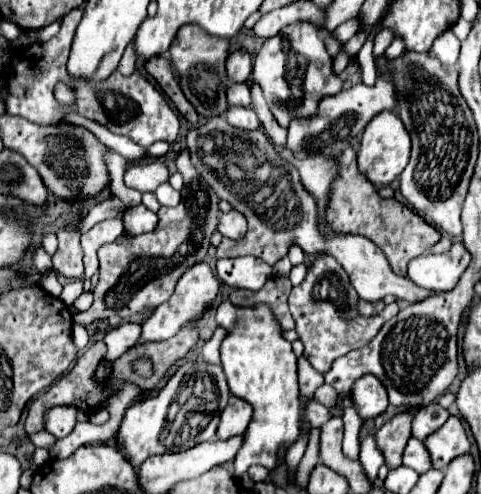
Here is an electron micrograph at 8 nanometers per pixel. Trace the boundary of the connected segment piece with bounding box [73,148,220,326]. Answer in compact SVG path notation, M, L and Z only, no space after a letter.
M188 148L180 150L176 168L184 176L182 194L186 196L176 208L158 210L160 222L154 232L142 236L122 234L118 240L114 240L112 244L104 244L98 250L100 278L96 288L92 290L94 300L88 310L73 317L75 324L88 326L100 318L108 318L112 312L128 320L146 308L154 310L172 296L178 278L196 262L204 260L210 246L210 236L218 226L218 196L190 162Z

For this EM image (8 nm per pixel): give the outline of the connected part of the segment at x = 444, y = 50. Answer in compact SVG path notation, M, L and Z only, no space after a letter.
M446 30L442 36L436 38L432 50L434 56L446 66L446 68L454 68L458 62L458 54L460 54L460 40L452 34L452 30Z

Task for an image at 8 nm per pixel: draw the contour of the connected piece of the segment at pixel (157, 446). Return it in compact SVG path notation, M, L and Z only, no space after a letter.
M190 360L160 390L160 396L134 402L120 424L116 446L124 450L128 462L138 468L148 456L188 450L194 444L214 438L222 408L226 408L230 388L222 366L204 360Z

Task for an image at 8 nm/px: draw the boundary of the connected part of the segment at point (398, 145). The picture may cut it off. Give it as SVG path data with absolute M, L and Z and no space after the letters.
M380 112L378 116L374 116L374 120L370 120L370 124L364 128L358 150L358 170L366 176L366 180L370 180L374 186L388 186L402 174L402 168L406 168L408 158L410 158L410 136L402 120L398 120L398 114Z

